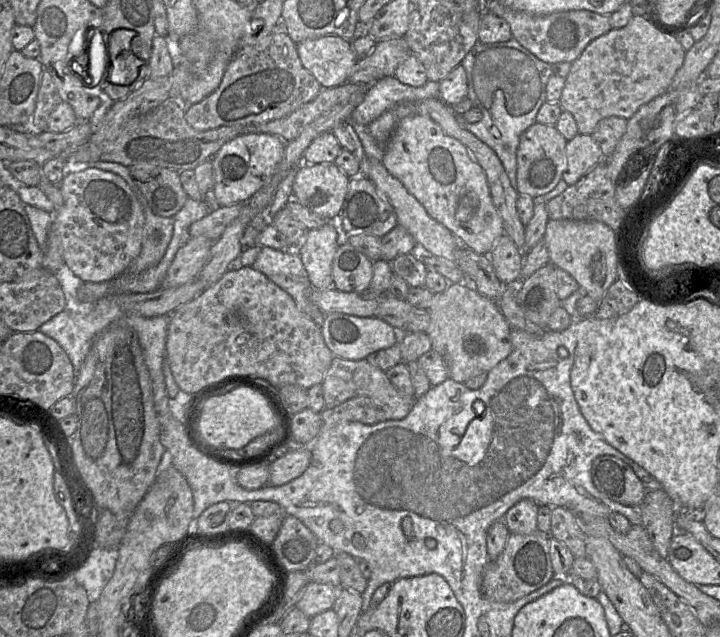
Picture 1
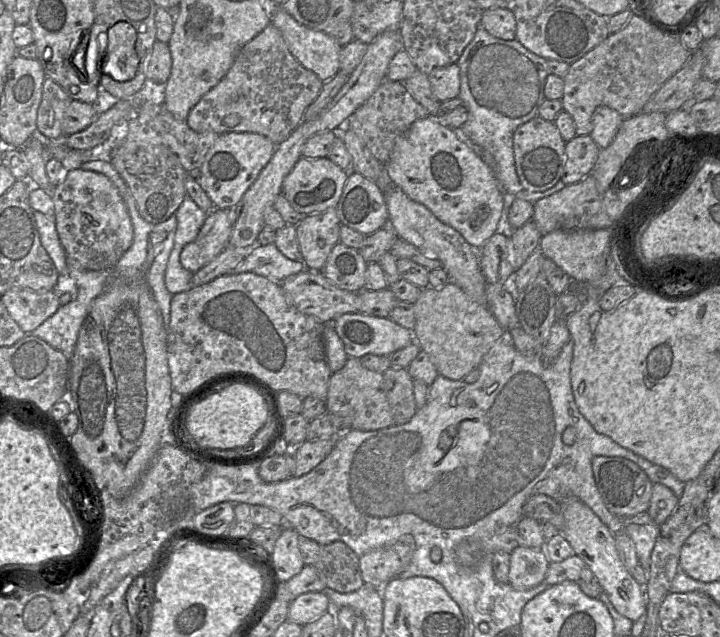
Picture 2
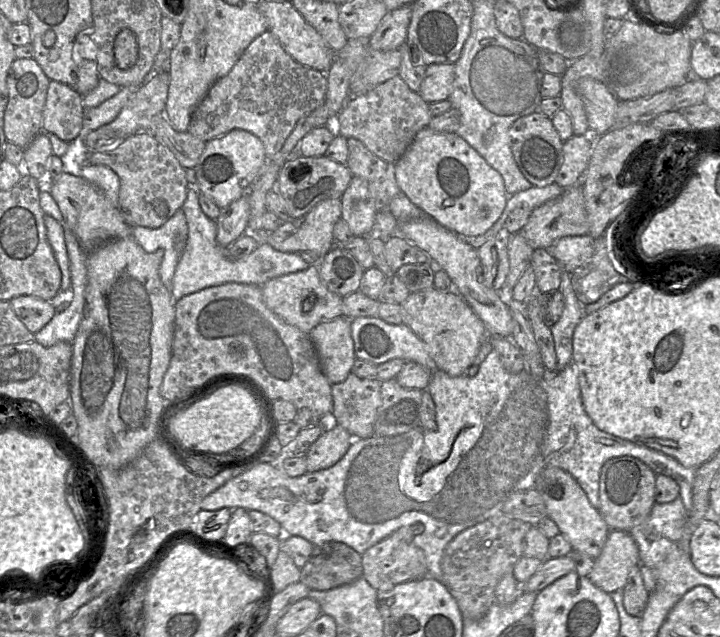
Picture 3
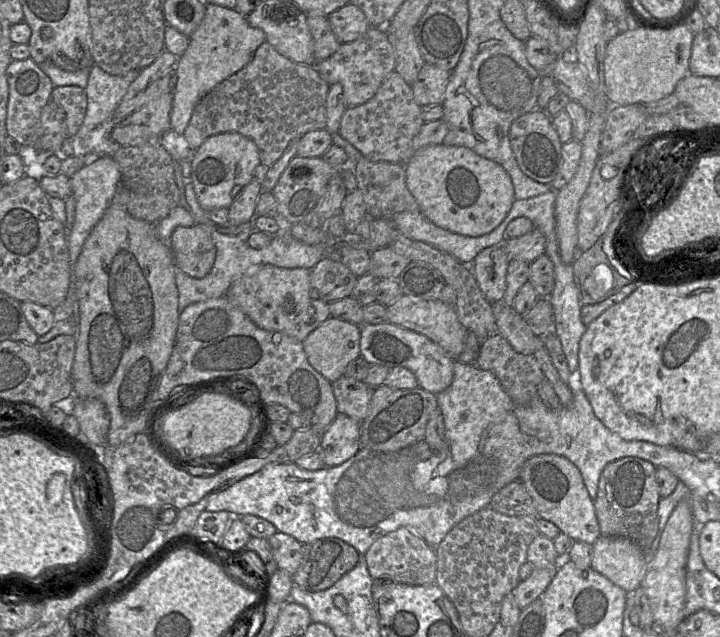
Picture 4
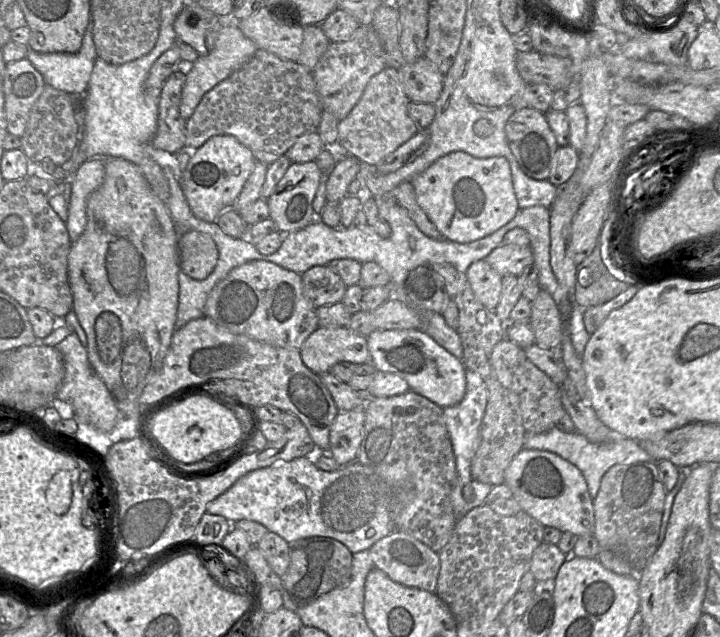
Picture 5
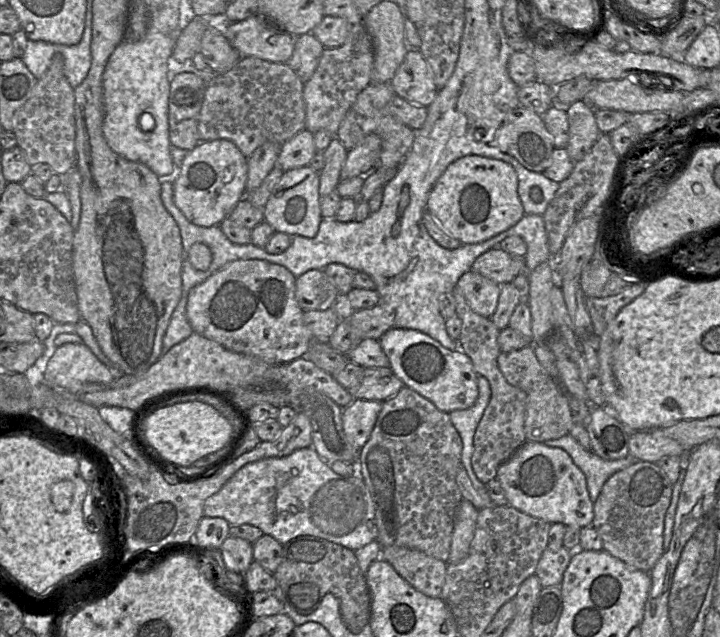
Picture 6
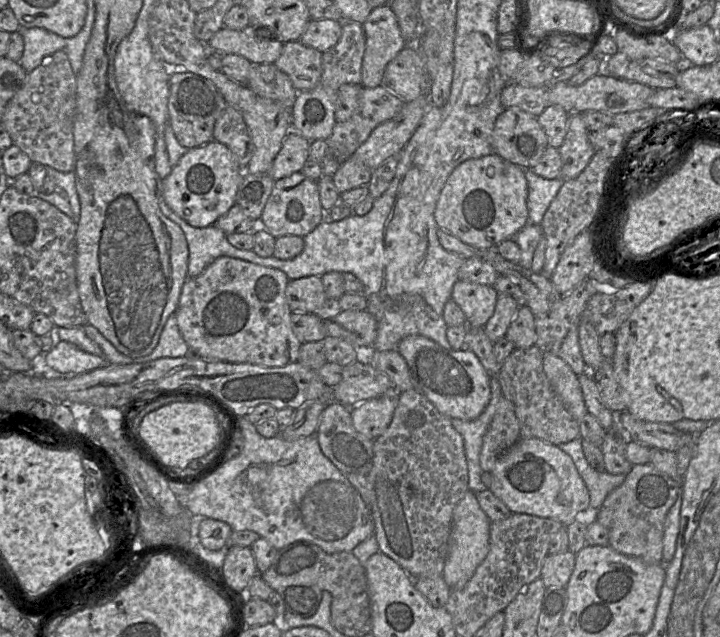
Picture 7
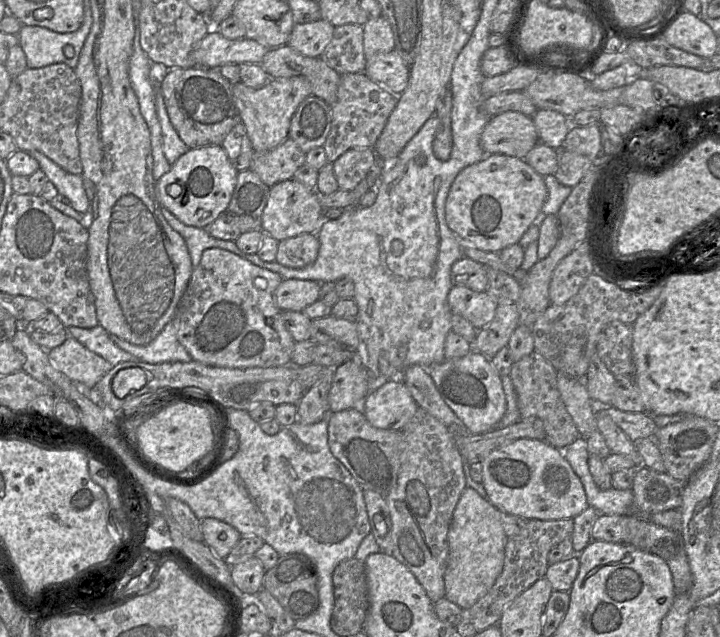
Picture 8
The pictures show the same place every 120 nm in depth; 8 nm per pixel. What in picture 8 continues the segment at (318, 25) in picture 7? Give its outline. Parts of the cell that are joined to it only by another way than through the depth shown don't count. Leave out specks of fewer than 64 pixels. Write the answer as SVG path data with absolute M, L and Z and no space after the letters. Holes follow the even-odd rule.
M324 20L295 24L287 44L307 57L321 57L331 42L334 26Z

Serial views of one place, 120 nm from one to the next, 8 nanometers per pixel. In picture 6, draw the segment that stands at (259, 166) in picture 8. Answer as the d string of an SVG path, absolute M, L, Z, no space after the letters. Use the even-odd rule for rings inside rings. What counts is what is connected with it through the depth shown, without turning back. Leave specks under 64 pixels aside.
M303 129L282 144L277 165L283 172L304 167L310 163L316 153L314 134Z

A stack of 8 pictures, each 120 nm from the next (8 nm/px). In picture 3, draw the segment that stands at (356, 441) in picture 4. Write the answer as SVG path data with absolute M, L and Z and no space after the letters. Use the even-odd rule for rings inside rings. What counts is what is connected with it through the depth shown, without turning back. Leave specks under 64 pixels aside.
M321 419L323 434L305 454L307 472L315 472L333 466L349 449L353 442L351 434L331 419Z

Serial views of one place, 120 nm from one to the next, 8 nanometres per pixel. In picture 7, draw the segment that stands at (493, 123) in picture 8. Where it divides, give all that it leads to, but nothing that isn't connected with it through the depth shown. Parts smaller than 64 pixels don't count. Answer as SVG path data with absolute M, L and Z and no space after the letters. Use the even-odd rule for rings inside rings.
M509 107L496 119L492 147L500 157L521 168L532 169L548 148L548 140L536 116Z

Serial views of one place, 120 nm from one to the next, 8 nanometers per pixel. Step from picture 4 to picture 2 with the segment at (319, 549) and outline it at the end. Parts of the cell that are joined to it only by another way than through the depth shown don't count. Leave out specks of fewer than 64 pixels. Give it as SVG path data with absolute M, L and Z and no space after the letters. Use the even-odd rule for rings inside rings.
M333 541L320 546L319 558L313 565L327 588L349 593L364 584L359 556L348 545L342 541Z

